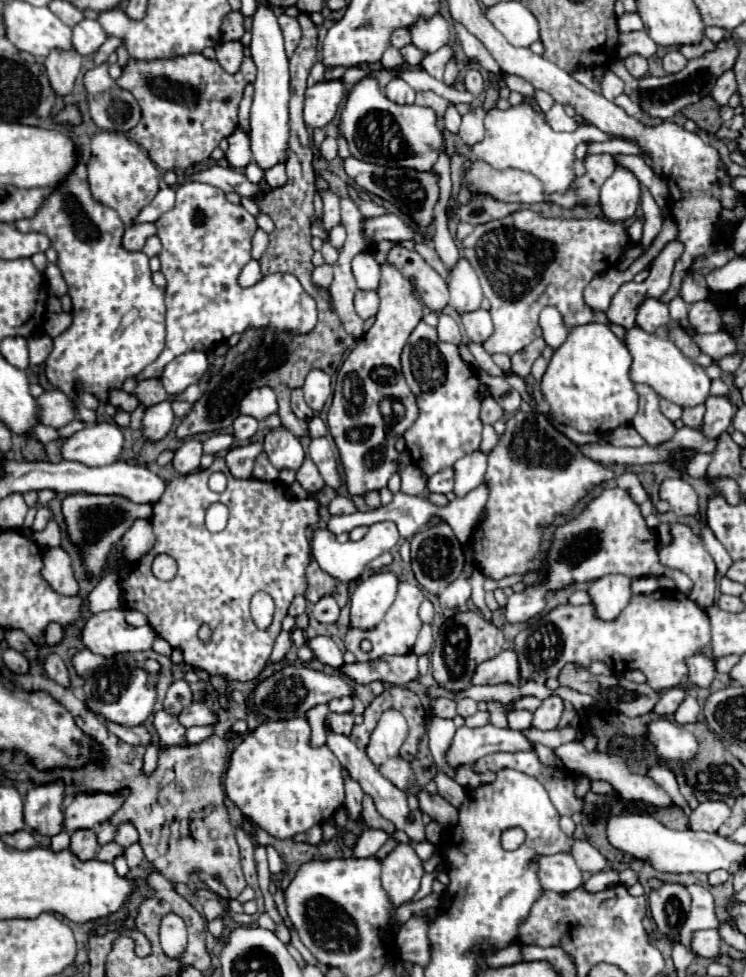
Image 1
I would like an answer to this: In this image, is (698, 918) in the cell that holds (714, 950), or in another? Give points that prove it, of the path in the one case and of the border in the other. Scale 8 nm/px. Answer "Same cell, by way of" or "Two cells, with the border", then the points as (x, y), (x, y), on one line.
Two cells, with the border (698, 956), (697, 952), (693, 949), (692, 946), (693, 935), (700, 930), (719, 929)

